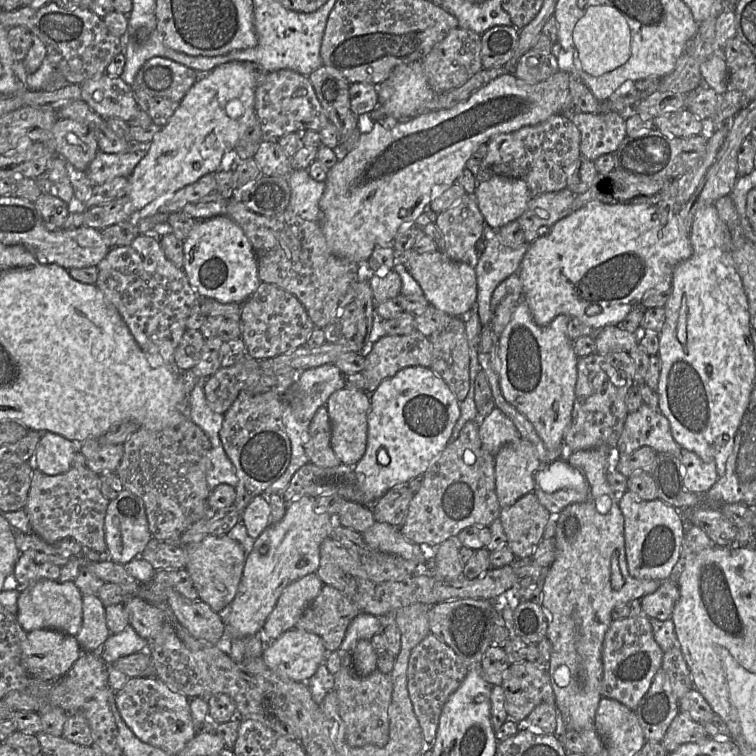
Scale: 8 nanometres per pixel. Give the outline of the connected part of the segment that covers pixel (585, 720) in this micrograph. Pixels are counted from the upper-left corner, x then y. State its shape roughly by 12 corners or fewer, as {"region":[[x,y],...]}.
{"region":[[614,450],[561,458],[584,502],[555,516],[542,585],[557,736],[595,728],[618,605],[660,580],[628,571],[607,482]]}

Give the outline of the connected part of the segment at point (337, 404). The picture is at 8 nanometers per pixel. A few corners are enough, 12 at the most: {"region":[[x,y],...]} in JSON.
{"region":[[344,387],[325,406],[332,450],[355,466],[366,451],[370,394]]}

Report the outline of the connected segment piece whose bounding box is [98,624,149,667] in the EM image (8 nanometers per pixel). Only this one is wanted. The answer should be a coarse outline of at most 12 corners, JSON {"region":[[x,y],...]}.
{"region":[[129,624],[110,634],[98,654],[110,667],[145,651],[149,641]]}

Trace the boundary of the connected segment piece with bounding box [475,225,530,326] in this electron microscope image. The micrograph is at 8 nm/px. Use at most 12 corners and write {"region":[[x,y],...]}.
{"region":[[485,226],[475,267],[477,313],[491,322],[496,287],[518,272],[529,244],[500,243]]}

